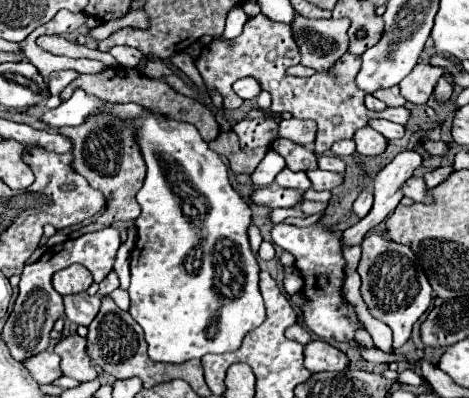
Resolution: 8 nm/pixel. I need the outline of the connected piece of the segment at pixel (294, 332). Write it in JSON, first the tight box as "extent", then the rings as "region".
{"extent":[286,325,312,345],"region":[[[292,325],[290,329],[286,329],[286,337],[288,339],[294,339],[294,341],[298,341],[298,343],[302,343],[302,345],[308,345],[310,341],[312,341],[312,335],[308,333],[308,329],[304,329],[302,325]]]}

